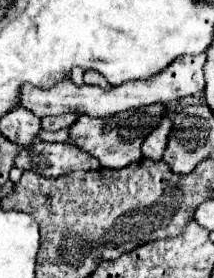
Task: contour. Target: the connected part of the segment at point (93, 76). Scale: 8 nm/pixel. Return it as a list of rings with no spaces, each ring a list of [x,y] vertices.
[[[86,71],[84,73],[84,83],[86,85],[98,85],[98,87],[102,87],[102,89],[110,89],[112,85],[104,79],[104,75],[100,75],[98,71]]]

